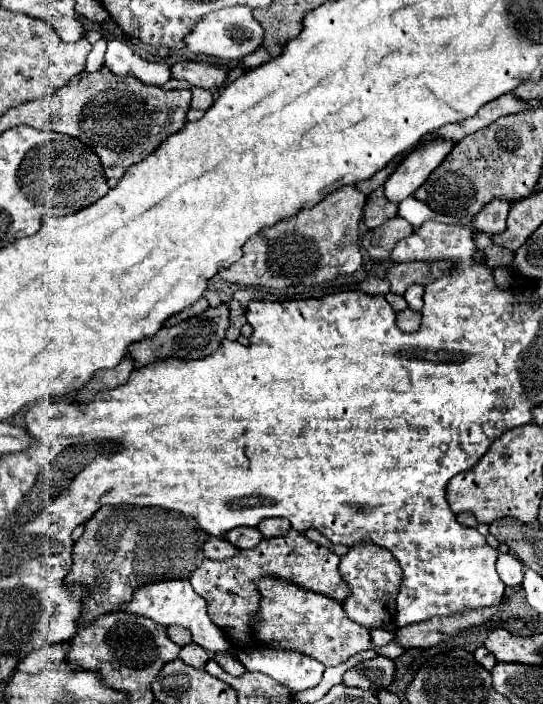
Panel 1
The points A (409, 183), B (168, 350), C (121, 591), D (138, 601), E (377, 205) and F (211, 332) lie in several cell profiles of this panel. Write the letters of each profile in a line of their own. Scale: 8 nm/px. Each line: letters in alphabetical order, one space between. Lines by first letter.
A
B F
C
D
E

